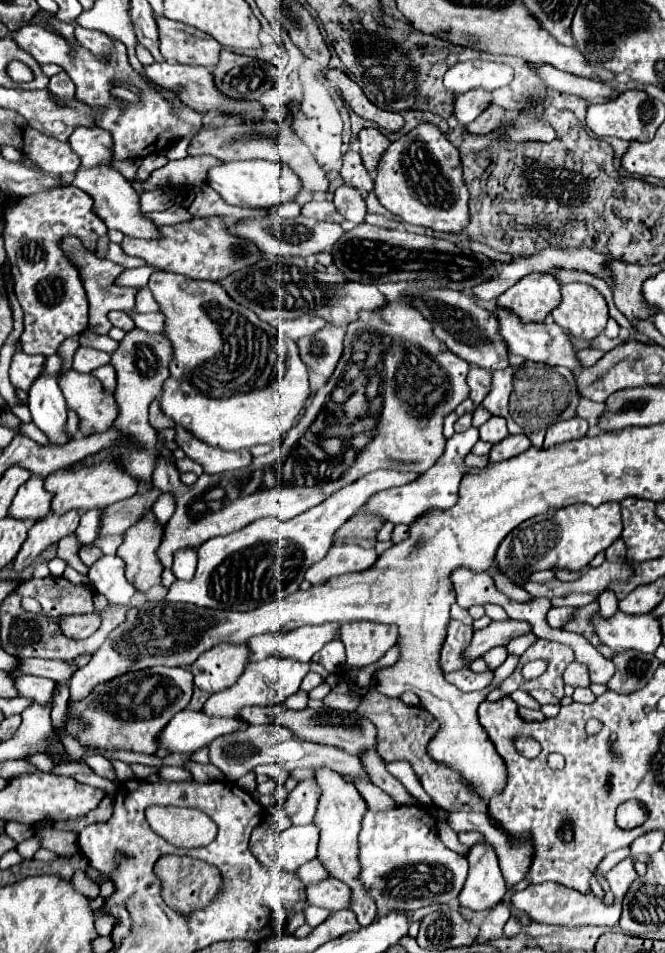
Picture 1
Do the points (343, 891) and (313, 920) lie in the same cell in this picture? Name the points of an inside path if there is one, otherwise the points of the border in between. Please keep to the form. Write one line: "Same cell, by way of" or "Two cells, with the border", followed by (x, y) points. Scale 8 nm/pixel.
Two cells, with the border (308, 905), (326, 908), (327, 910), (330, 910), (332, 912)

